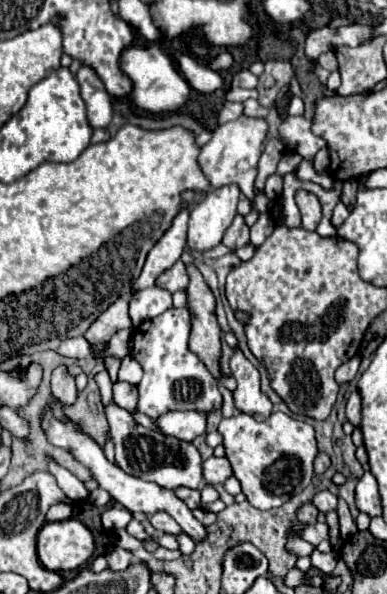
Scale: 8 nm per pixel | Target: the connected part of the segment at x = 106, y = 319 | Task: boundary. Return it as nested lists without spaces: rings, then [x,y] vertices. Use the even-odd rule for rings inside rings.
[[[121,296],[117,302],[113,302],[85,332],[85,338],[89,344],[93,342],[109,342],[111,336],[117,330],[123,328],[133,328],[133,322],[129,318],[129,300]]]

